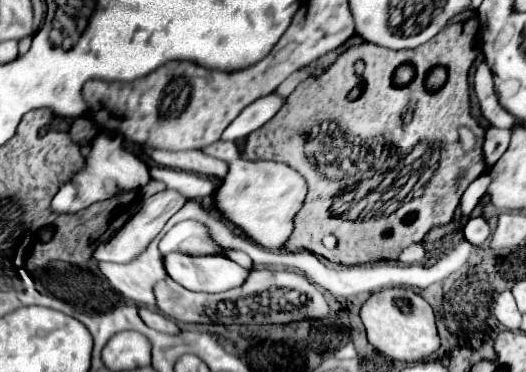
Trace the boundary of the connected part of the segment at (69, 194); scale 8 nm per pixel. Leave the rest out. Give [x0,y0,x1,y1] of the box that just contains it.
[51,138,151,212]

